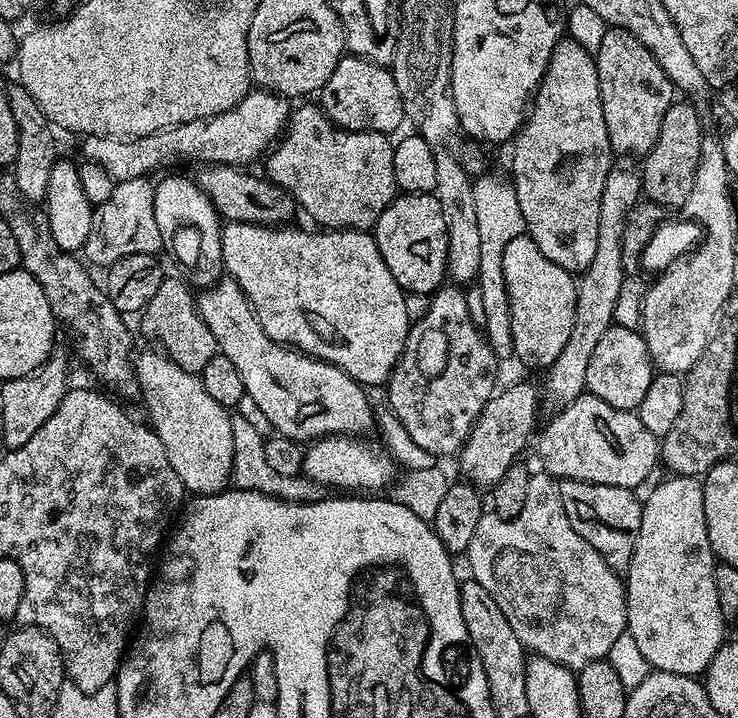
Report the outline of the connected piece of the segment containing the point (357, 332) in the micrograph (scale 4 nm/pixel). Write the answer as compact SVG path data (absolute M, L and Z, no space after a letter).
M231 222L223 225L218 237L218 251L222 261L222 268L225 268L227 275L235 280L236 285L246 294L246 298L252 303L252 309L256 312L258 322L262 330L276 344L283 344L297 352L304 353L318 360L325 360L345 372L351 380L355 380L361 386L368 384L383 385L387 381L388 375L392 373L392 367L396 360L404 353L404 344L408 341L408 304L406 293L401 288L400 283L390 274L382 254L378 250L375 239L364 230L316 230L320 232L299 232L293 226L265 226L262 224L233 224Z

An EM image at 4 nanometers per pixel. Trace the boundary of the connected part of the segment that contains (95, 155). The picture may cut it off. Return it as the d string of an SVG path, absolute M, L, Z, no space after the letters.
M251 89L247 95L222 114L195 119L194 122L182 123L177 127L167 128L154 135L138 136L132 140L116 140L112 136L90 135L81 139L83 159L92 160L100 164L113 181L120 183L133 179L141 179L149 175L150 170L156 169L164 162L174 158L194 158L202 164L226 164L229 166L246 166L244 164L256 159L260 154L267 153L272 143L279 139L285 128L290 115L289 101L268 91L267 89Z

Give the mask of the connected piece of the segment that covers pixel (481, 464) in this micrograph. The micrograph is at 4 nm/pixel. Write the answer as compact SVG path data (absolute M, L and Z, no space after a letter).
M512 384L505 392L497 391L472 425L468 438L458 453L460 472L465 481L476 485L477 489L490 490L506 474L510 465L517 463L520 451L532 436L536 424L536 407L542 400L528 384Z

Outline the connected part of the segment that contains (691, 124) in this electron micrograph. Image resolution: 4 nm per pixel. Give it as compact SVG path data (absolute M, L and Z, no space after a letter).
M674 102L662 118L662 130L658 130L658 142L643 157L642 192L651 203L665 210L683 209L690 190L694 190L696 175L702 159L702 138L706 128L700 125L700 116L688 104Z

